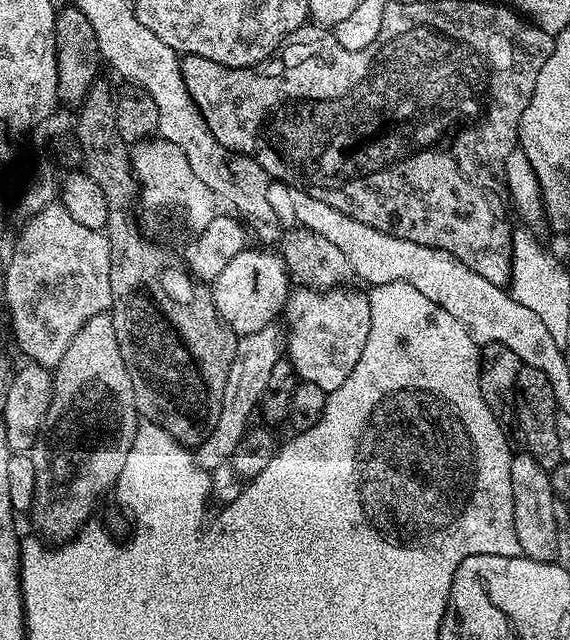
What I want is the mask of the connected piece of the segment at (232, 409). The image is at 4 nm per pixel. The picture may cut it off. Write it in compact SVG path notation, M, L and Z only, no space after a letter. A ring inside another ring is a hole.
M275 326L262 328L248 336L239 336L238 341L239 345L233 354L233 366L229 366L229 378L225 378L225 398L221 402L217 426L213 426L213 434L209 434L209 438L199 441L197 464L204 470L212 470L228 463L240 451L252 423L251 415L256 415L259 402L265 394L265 386L269 386L273 366L281 358L281 336L279 340Z

